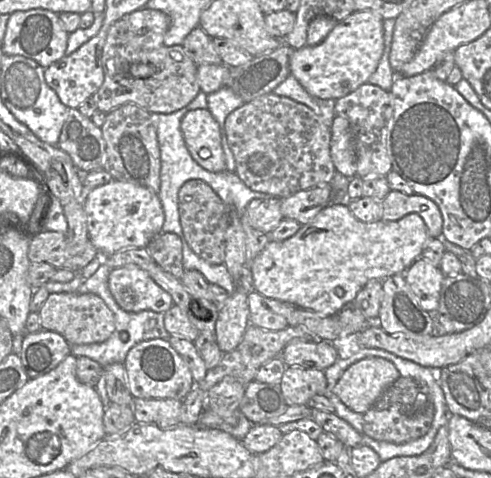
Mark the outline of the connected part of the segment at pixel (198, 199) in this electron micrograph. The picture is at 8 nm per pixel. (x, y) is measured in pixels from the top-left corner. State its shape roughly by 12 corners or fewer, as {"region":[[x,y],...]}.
{"region":[[202,180],[178,192],[181,238],[223,265],[240,214]]}

